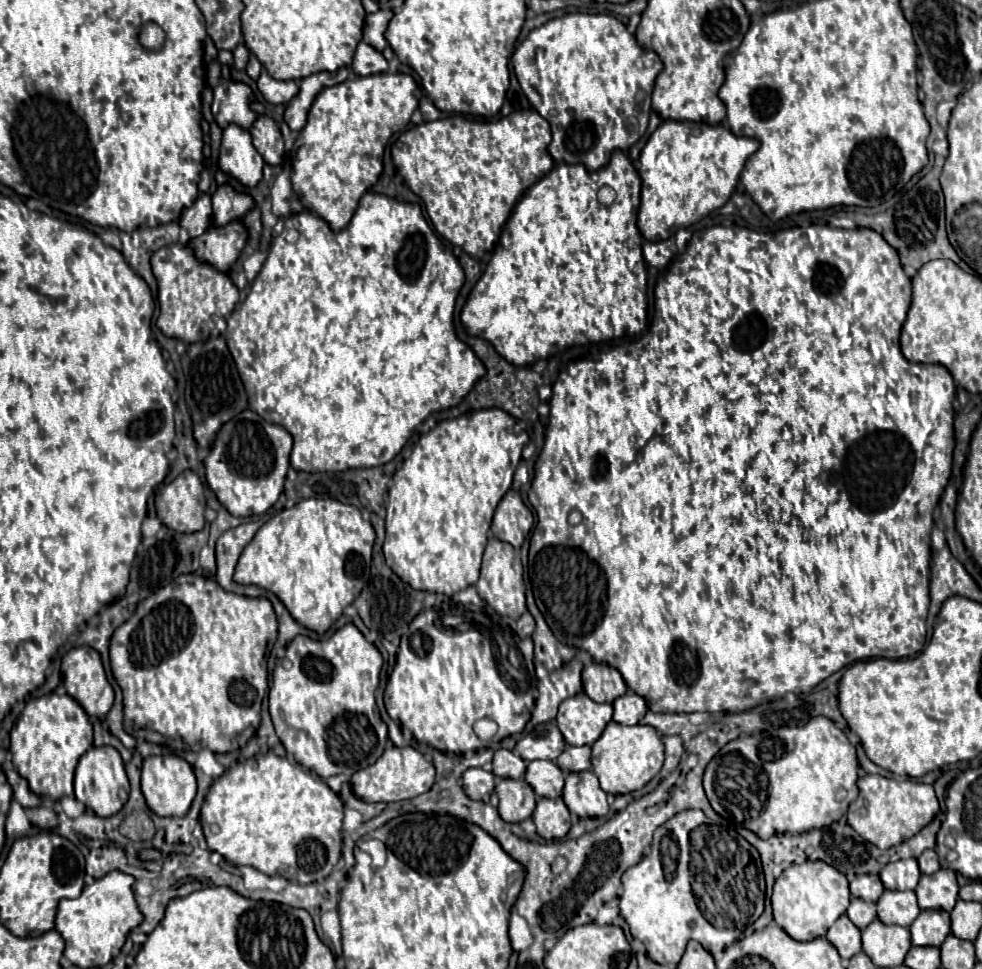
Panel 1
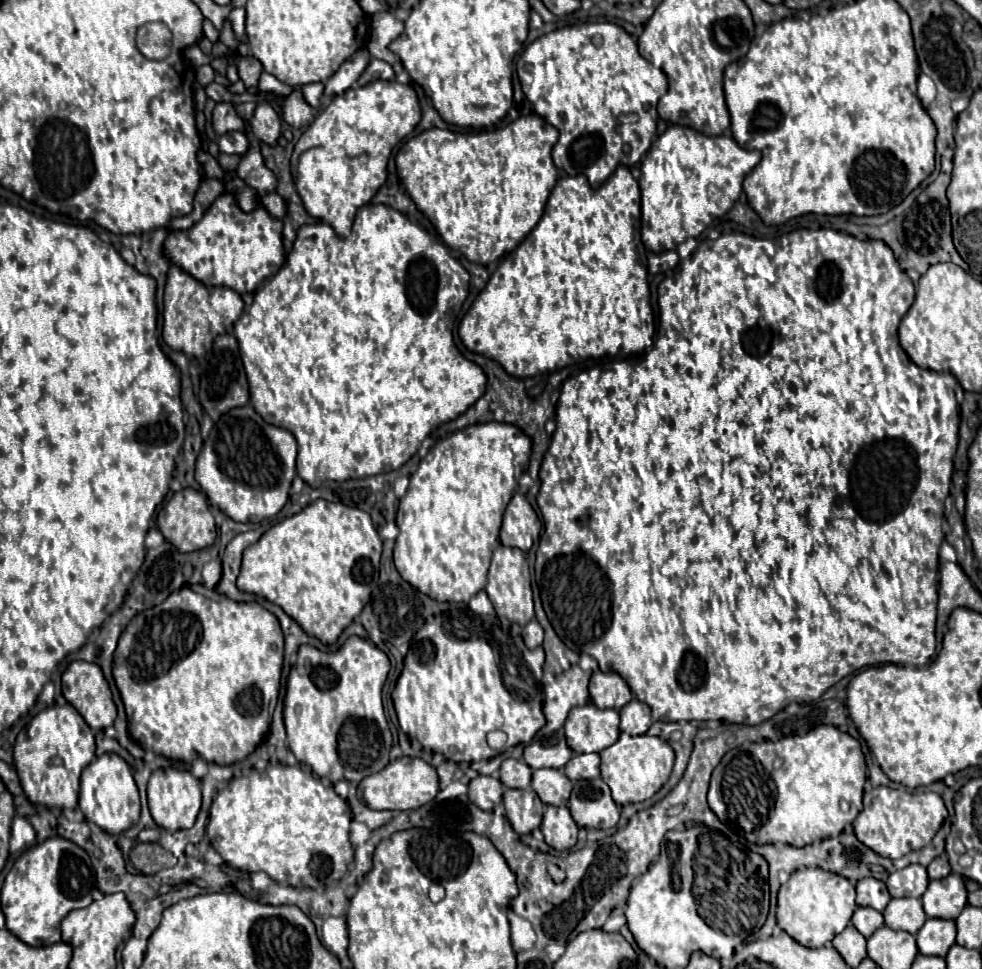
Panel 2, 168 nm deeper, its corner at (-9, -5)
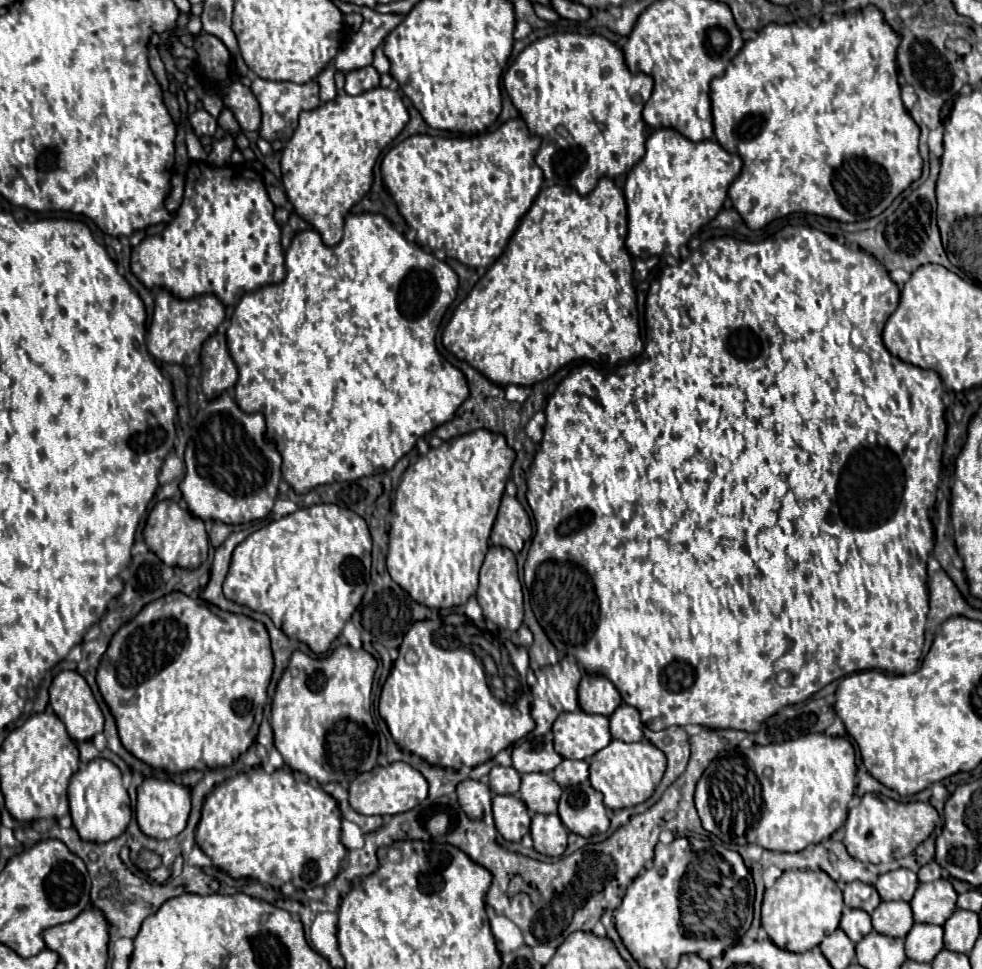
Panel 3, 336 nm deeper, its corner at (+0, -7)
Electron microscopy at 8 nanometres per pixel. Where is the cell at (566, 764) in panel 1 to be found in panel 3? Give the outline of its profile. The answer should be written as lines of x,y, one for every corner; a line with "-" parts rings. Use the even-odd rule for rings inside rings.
562,760
554,772
554,780
564,786
576,786
584,780
588,780
588,764
584,760

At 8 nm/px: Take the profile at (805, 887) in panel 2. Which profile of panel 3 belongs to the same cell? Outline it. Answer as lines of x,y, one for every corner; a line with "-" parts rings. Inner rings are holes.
786,870
762,900
762,928
770,940
788,952
806,952
816,948
824,936
832,934
842,916
842,892
836,882
822,872

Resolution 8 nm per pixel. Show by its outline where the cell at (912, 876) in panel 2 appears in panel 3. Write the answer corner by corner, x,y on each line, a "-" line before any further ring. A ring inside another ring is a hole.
898,868
892,872
882,874
878,882
874,884
882,900
904,900
910,902
916,888
918,888
918,878
912,870
908,868

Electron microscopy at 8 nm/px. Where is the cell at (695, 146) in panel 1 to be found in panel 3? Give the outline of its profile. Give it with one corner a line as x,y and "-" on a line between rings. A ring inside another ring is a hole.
674,128
654,130
646,140
644,158
628,172
624,184
628,206
626,248
632,258
680,258
680,246
720,212
728,186
740,170
740,156
726,152
716,140
692,142

